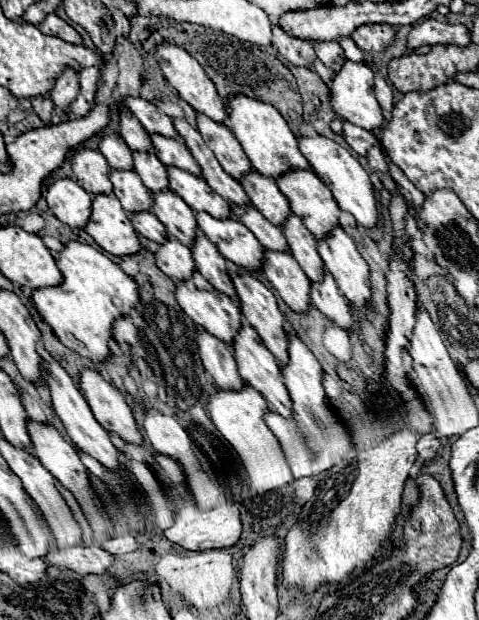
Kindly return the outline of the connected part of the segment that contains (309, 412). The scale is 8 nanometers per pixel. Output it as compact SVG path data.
M287 332L287 340L289 340L289 346L287 346L287 352L289 352L289 362L287 362L287 364L285 364L285 366L283 366L283 368L281 368L281 376L283 376L283 382L285 382L285 386L287 386L287 390L289 390L289 396L291 396L291 402L293 402L293 408L291 408L291 410L293 410L293 414L291 414L291 418L283 418L283 416L279 416L279 414L275 414L275 412L267 412L267 414L265 414L265 416L263 416L263 420L265 420L265 424L267 424L267 426L269 426L269 428L271 428L271 432L273 432L273 434L275 434L275 436L277 436L277 440L279 440L279 446L281 446L281 452L283 452L283 456L285 456L285 460L289 460L287 461L287 464L289 464L289 470L291 470L291 474L293 474L293 480L291 480L291 482L289 482L289 484L285 484L285 486L281 486L281 488L291 488L292 482L294 481L294 479L296 478L301 478L301 476L315 476L315 474L319 474L319 472L324 472L326 470L329 470L329 468L331 468L331 466L333 466L333 464L343 464L345 462L345 459L352 459L353 457L357 456L357 452L356 451L351 451L351 438L349 438L349 432L347 432L347 428L345 428L345 426L343 426L343 424L341 424L341 422L339 422L339 420L337 420L337 418L335 418L335 414L333 414L333 412L331 412L331 410L329 410L329 406L327 406L327 402L325 402L325 390L323 390L323 384L321 384L321 374L323 374L323 368L321 368L321 364L319 364L319 362L317 362L317 358L315 358L315 356L313 356L313 354L311 354L311 350L309 350L309 348L307 348L307 346L305 346L305 344L303 344L303 342L301 342L301 340L299 340L299 338L297 338L297 336L295 336L295 334L293 334L293 332Z

